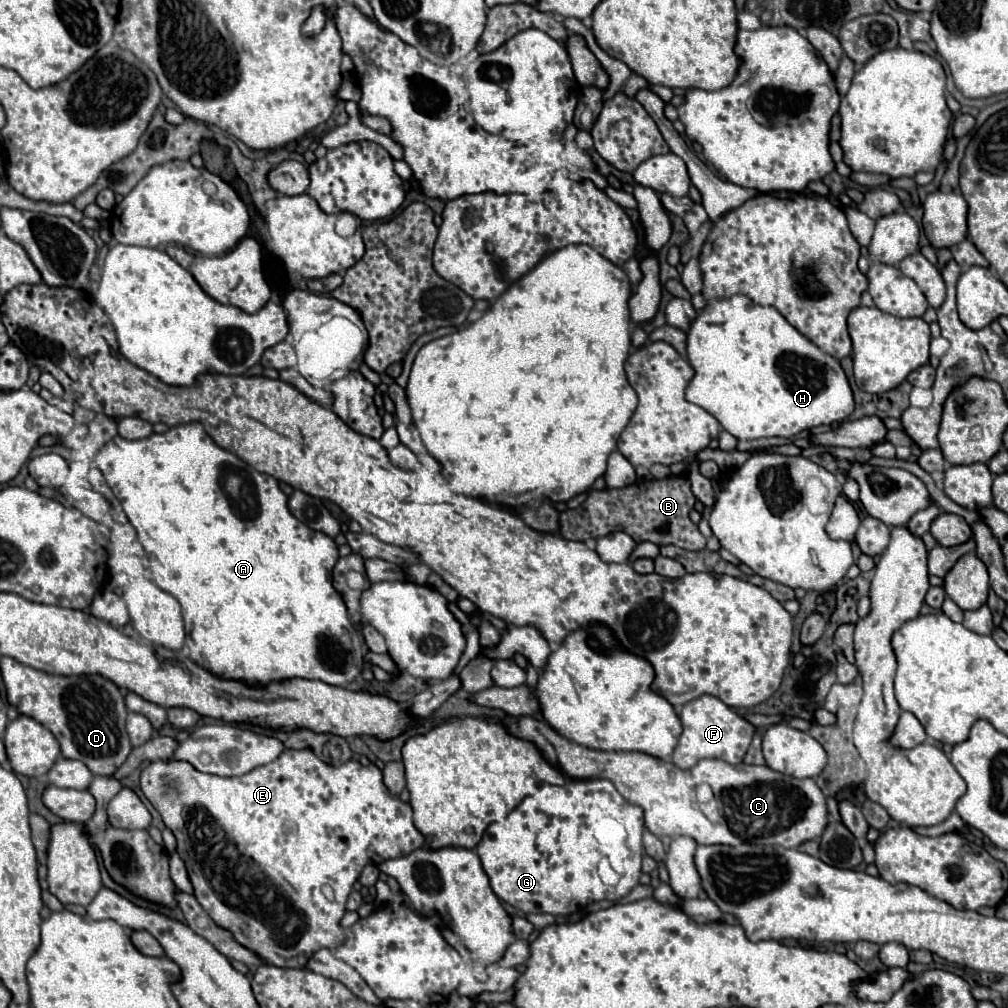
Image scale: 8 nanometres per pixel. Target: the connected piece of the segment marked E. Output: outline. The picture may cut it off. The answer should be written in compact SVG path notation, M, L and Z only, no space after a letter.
M311 749L301 751L283 751L279 759L275 759L269 765L257 767L245 775L239 777L219 777L197 771L187 761L153 761L141 771L139 787L143 795L153 803L153 807L161 813L163 823L173 831L177 839L177 853L181 859L185 859L189 879L195 889L197 901L203 905L203 909L209 913L209 917L223 929L231 931L233 937L259 957L263 957L267 963L277 967L299 967L303 969L311 953L315 953L321 947L335 949L341 943L341 927L339 921L345 915L345 901L353 889L353 883L359 879L365 865L379 865L387 859L405 857L411 851L425 845L425 837L415 829L413 825L413 811L409 803L403 803L401 799L387 797L387 789L383 789L383 775L375 765L363 767L359 761L347 761L339 767L323 763Z

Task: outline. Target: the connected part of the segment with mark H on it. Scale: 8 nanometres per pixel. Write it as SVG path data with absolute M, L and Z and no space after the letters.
M735 295L709 303L687 331L687 355L695 369L685 397L707 409L737 439L793 437L817 425L831 425L853 413L853 393L839 361L803 337L775 307L763 307Z

